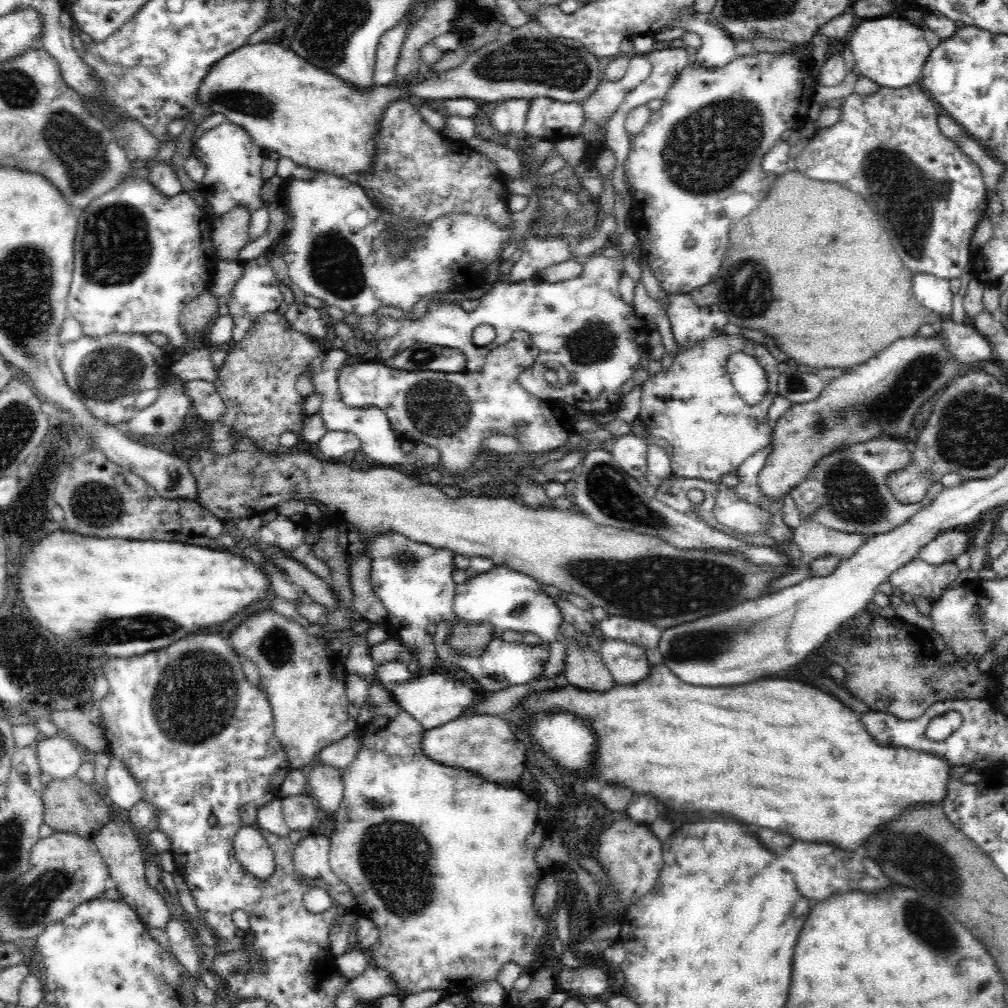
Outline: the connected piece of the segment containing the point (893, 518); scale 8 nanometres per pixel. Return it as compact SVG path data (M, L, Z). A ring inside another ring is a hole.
M878 434L868 442L848 444L823 456L816 461L808 476L789 492L800 517L818 520L831 530L868 536L885 533L905 524L936 501L936 496L926 496L921 502L903 504L894 497L888 476L906 468L911 461L911 452L906 448L908 446L898 439Z

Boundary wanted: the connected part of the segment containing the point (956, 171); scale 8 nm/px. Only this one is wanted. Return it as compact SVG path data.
M918 82L898 89L881 87L876 93L872 93L870 96L860 96L859 94L852 93L850 96L846 96L845 103L840 109L843 110L841 119L830 127L819 129L816 134L810 138L810 143L806 148L795 157L796 170L812 180L838 183L842 187L846 187L856 193L860 198L863 198L866 204L878 204L878 206L870 206L870 208L872 208L872 212L876 212L876 218L878 218L878 220L886 220L886 222L880 222L880 226L884 228L884 232L887 232L894 250L902 259L905 268L909 268L912 274L928 273L946 280L960 278L966 265L972 261L969 247L970 238L977 223L985 216L984 213L988 206L986 186L982 181L982 175L980 174L978 165L966 156L957 144L944 137L938 130L935 117L937 115L936 106L930 101L930 97L923 88L922 83Z

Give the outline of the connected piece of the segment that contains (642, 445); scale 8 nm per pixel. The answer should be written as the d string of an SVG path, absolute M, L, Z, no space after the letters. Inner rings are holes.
M623 435L615 437L609 443L608 448L611 451L612 458L620 465L620 468L626 471L632 478L647 478L647 446L648 442L634 435Z

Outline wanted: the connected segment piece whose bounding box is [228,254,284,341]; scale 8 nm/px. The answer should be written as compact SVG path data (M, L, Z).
M264 254L255 259L244 261L243 265L245 266L244 274L237 282L234 293L228 302L229 313L234 316L232 338L235 341L242 340L246 336L260 314L277 312L278 308L282 306L282 302L284 302L283 294L279 288L280 281L276 279L272 264Z

